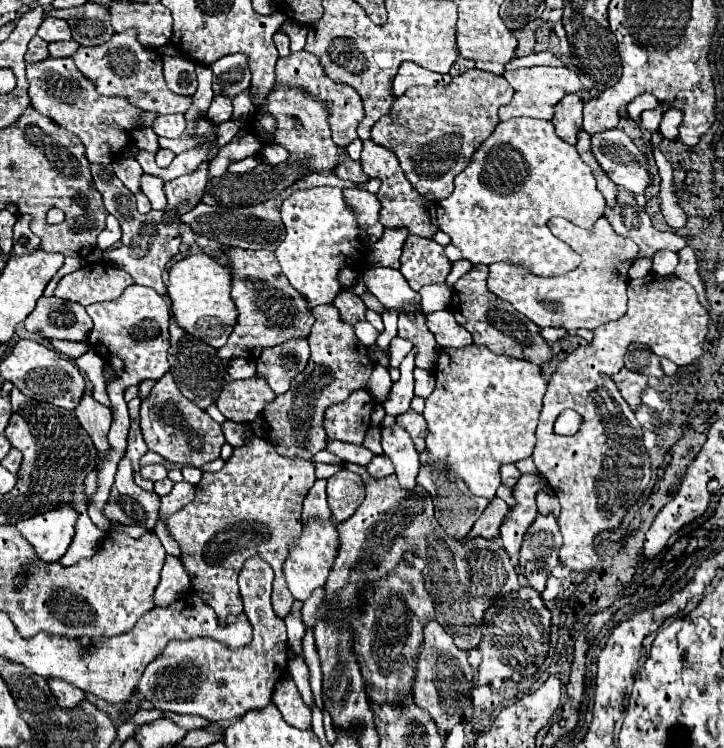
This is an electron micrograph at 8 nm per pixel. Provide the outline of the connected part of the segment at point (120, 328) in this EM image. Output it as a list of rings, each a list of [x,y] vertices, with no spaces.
[[[132,284],[122,292],[122,296],[118,300],[90,304],[90,306],[86,306],[86,312],[94,320],[94,328],[88,334],[88,342],[98,354],[102,354],[108,360],[108,366],[112,366],[118,376],[118,380],[114,380],[106,388],[108,396],[114,404],[114,422],[112,422],[112,428],[107,437],[112,454],[98,464],[98,488],[88,502],[88,514],[90,514],[92,522],[100,530],[108,532],[112,522],[104,516],[104,506],[110,496],[110,488],[114,484],[116,466],[126,454],[126,438],[128,438],[130,429],[130,417],[126,402],[124,402],[124,386],[140,384],[142,380],[148,379],[158,381],[168,372],[170,364],[166,360],[166,352],[168,352],[168,338],[170,338],[168,336],[170,306],[168,306],[168,300],[164,296],[160,296],[156,290]]]

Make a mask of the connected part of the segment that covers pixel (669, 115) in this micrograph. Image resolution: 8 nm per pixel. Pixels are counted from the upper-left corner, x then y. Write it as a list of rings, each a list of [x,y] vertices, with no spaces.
[[[670,108],[664,116],[662,116],[662,124],[660,124],[660,132],[664,138],[674,140],[678,138],[678,126],[682,122],[682,110],[678,108]]]

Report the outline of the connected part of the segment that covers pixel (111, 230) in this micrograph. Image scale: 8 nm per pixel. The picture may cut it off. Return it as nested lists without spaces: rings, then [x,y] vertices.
[[[108,216],[108,218],[106,218],[106,230],[100,232],[96,246],[98,246],[100,250],[106,250],[106,248],[110,248],[112,244],[116,244],[118,240],[120,240],[120,224],[118,224],[118,220],[116,220],[114,216]]]

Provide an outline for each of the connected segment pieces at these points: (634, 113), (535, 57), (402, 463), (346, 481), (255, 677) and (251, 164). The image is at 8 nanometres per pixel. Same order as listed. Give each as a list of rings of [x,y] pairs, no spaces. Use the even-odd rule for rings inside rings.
[[[640,94],[640,96],[636,96],[636,98],[628,104],[628,108],[626,108],[628,118],[632,118],[632,120],[642,128],[644,138],[648,138],[648,136],[650,136],[650,132],[642,126],[642,122],[640,122],[640,114],[642,114],[644,110],[652,110],[652,108],[656,108],[656,106],[658,106],[656,96],[652,96],[652,94]]]
[[[530,54],[526,58],[514,58],[506,64],[506,68],[518,68],[518,66],[564,66],[562,60],[554,54]]]
[[[394,424],[390,428],[382,428],[380,444],[383,454],[388,456],[394,464],[400,486],[406,490],[412,490],[416,486],[420,460],[418,460],[418,450],[414,448],[410,434],[398,424]]]
[[[340,470],[328,480],[328,504],[336,524],[350,518],[362,504],[365,488],[362,478],[350,470]]]
[[[248,558],[240,578],[244,613],[253,627],[250,644],[230,650],[226,644],[210,638],[186,642],[172,640],[162,656],[148,664],[138,684],[138,692],[156,708],[176,714],[196,714],[210,722],[220,722],[270,704],[276,682],[288,674],[286,626],[270,604],[274,572],[262,558]]]
[[[244,158],[244,160],[240,160],[238,164],[230,164],[230,172],[232,174],[246,174],[246,172],[250,172],[250,170],[254,170],[256,166],[260,164],[260,158]]]

